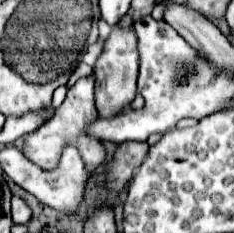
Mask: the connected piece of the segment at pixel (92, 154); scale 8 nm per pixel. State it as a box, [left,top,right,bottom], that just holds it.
[25,75,105,175]

